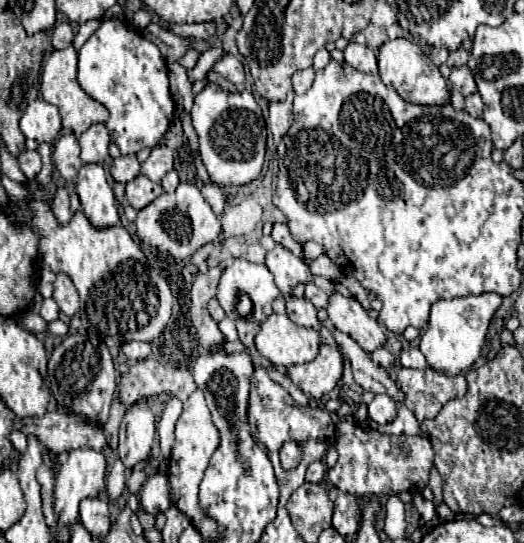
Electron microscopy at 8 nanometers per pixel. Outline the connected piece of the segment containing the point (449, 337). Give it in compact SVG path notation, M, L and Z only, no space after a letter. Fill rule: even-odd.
M497 293L437 301L431 307L429 325L427 325L427 331L421 335L421 345L419 345L429 367L445 375L459 375L461 371L469 369L479 359L481 347L485 343L485 335L489 329L489 321L499 305L501 305L501 297Z

